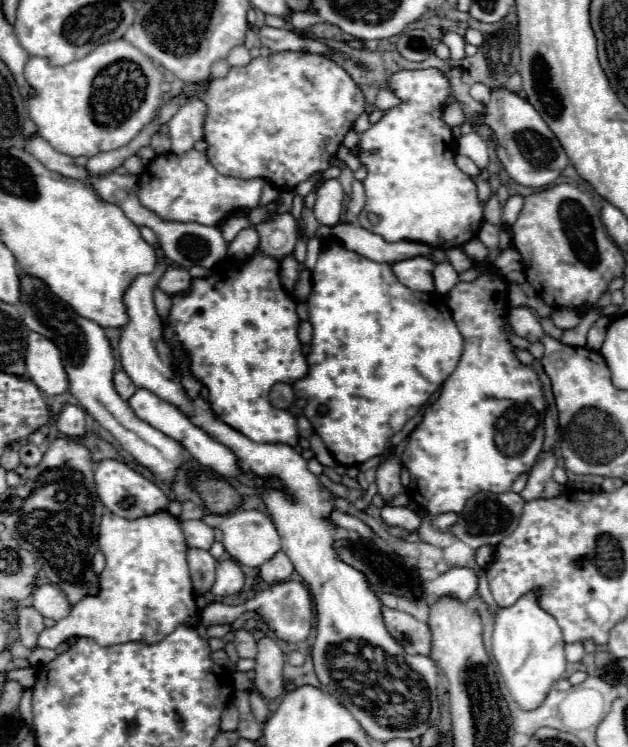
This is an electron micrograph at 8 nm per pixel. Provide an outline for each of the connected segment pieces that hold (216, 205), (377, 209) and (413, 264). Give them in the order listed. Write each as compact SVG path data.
M190 149L182 155L168 153L166 173L156 173L156 177L140 183L138 199L144 207L152 209L166 221L196 221L204 225L220 225L226 217L242 211L254 209L260 203L264 179L236 179L222 175L214 169L206 151Z
M436 67L400 69L388 77L386 87L398 99L402 99L402 103L398 107L386 109L382 119L362 133L360 163L366 167L368 175L362 181L366 205L358 215L358 225L384 237L386 241L418 241L440 249L462 247L478 235L484 207L478 201L474 181L454 163L456 139L452 135L452 127L442 119L446 99L452 95L448 77Z
M430 257L404 259L404 261L394 263L392 269L396 277L400 277L400 283L408 285L412 291L420 291L420 293L434 291L434 279L432 279L434 261Z

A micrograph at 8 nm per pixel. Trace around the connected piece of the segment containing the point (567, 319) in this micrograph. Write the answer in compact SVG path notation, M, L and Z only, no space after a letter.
M556 309L552 313L552 321L560 329L572 329L580 323L580 315L574 309Z

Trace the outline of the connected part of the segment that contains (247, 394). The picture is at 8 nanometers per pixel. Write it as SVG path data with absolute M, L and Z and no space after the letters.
M260 249L246 261L238 265L224 265L214 269L206 279L192 281L192 293L184 293L184 297L172 297L170 317L164 325L164 337L172 345L176 363L180 363L180 345L184 345L190 357L192 375L206 387L210 405L214 413L236 431L244 433L256 443L286 443L296 447L298 445L298 429L296 419L284 411L274 409L268 401L270 387L274 383L290 383L298 381L308 373L308 365L304 365L302 347L298 341L298 315L296 315L296 301L284 291L280 283L280 263Z

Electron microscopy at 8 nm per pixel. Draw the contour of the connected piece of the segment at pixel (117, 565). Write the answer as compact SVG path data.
M106 513L100 523L98 537L100 551L106 557L106 567L100 575L102 591L98 597L84 597L84 601L72 607L72 613L58 621L54 627L44 629L38 637L38 647L56 649L62 641L70 637L92 637L98 645L116 645L126 641L158 643L170 635L176 625L198 623L198 607L192 595L192 579L186 563L186 541L180 523L168 513L156 513L156 517L142 517L140 521L124 521L114 513Z

